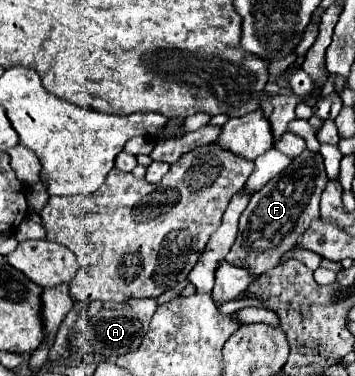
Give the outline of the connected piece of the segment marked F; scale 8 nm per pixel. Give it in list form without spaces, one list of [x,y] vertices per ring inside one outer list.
[[[304,150],[286,172],[274,176],[264,188],[260,188],[252,198],[248,208],[240,216],[238,238],[228,252],[228,262],[246,268],[252,278],[260,278],[270,268],[280,262],[280,256],[286,254],[302,236],[302,232],[310,226],[314,218],[320,216],[318,204],[320,194],[326,188],[326,170],[320,154]]]

